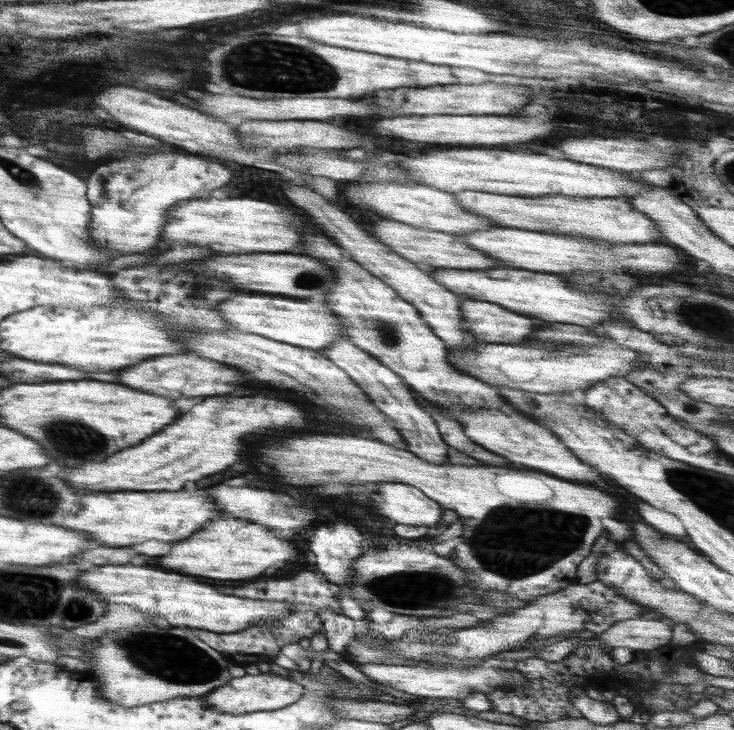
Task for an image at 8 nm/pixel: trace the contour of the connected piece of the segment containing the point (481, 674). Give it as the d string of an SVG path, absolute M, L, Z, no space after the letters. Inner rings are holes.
M495 656L485 657L482 663L474 667L428 667L428 666L408 666L398 664L362 664L360 672L378 683L389 685L396 690L402 690L418 697L430 698L454 698L463 701L472 692L488 695L496 688L508 689L514 686L524 686L526 679L524 675L516 669L516 661L502 660Z

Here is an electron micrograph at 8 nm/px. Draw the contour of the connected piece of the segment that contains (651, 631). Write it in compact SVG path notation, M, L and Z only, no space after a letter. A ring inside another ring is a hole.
M634 618L634 620L624 620L614 624L612 628L608 628L604 634L600 634L601 646L608 646L614 649L618 646L632 646L634 650L640 648L660 648L666 646L668 640L672 639L672 624L664 624L660 620L642 620L642 618Z

